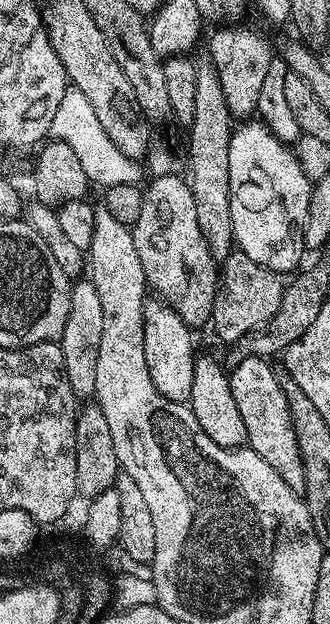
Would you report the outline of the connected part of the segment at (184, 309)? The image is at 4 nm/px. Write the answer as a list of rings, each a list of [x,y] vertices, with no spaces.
[[[153,175],[152,181],[143,189],[142,208],[138,220],[133,224],[132,237],[134,247],[138,250],[138,259],[142,261],[144,278],[149,289],[152,288],[157,297],[169,304],[186,322],[188,327],[196,330],[199,324],[207,325],[212,318],[212,307],[218,287],[218,262],[210,254],[206,238],[202,238],[202,230],[198,227],[198,210],[194,206],[194,194],[183,175]]]

